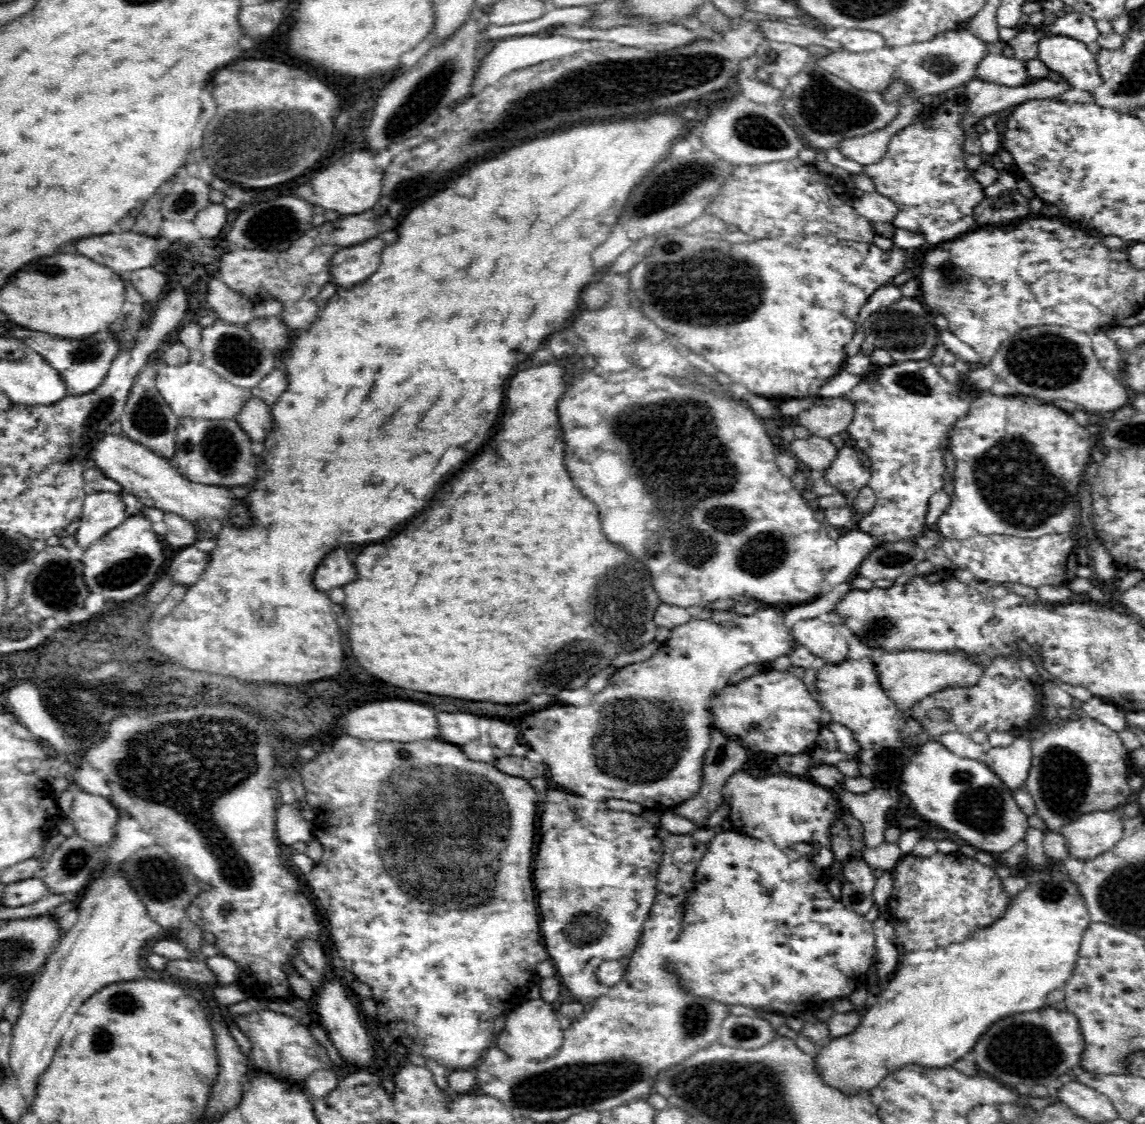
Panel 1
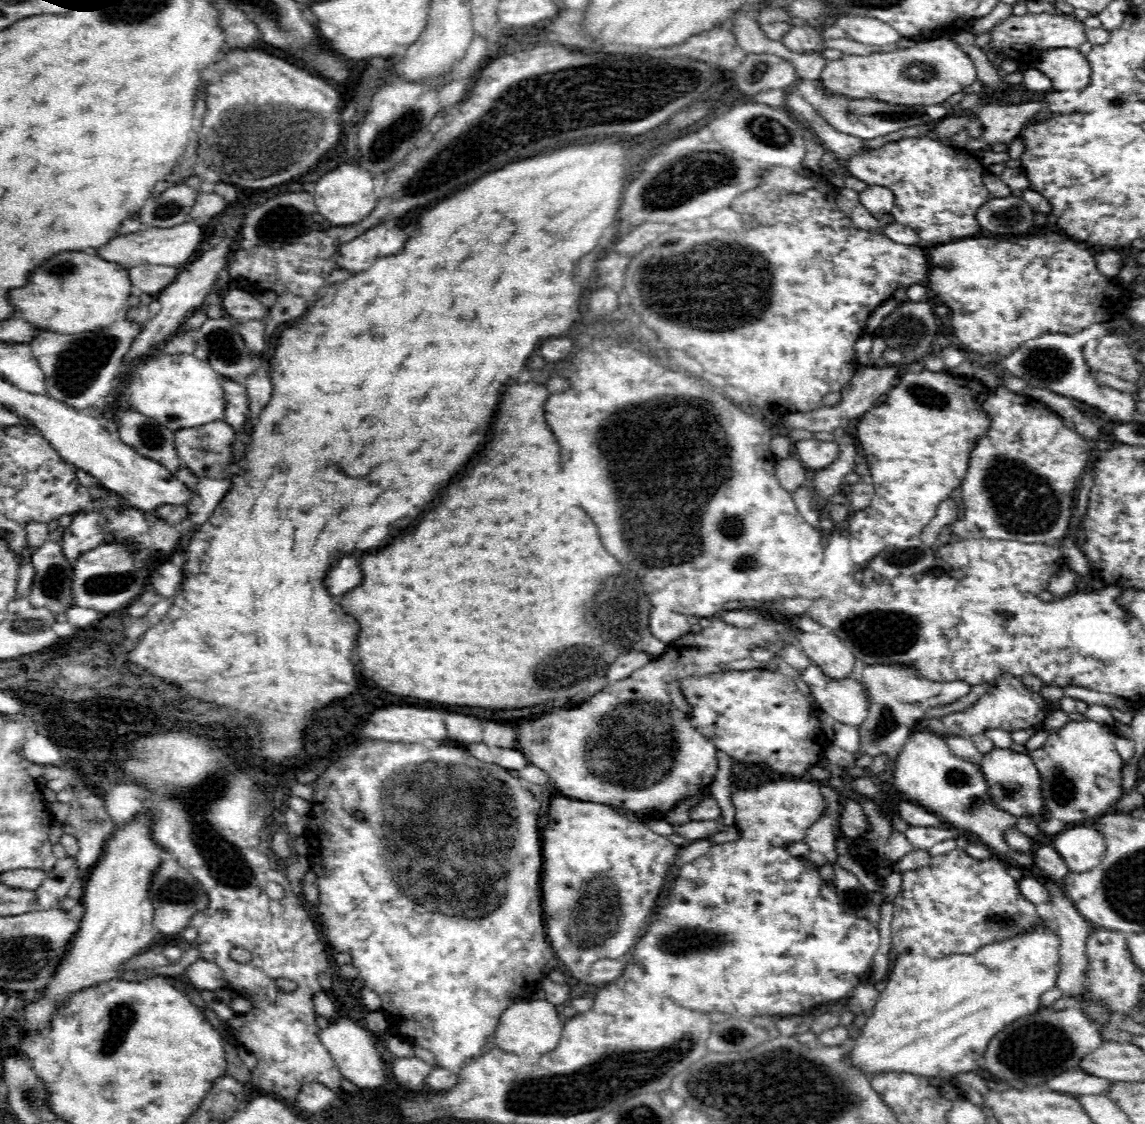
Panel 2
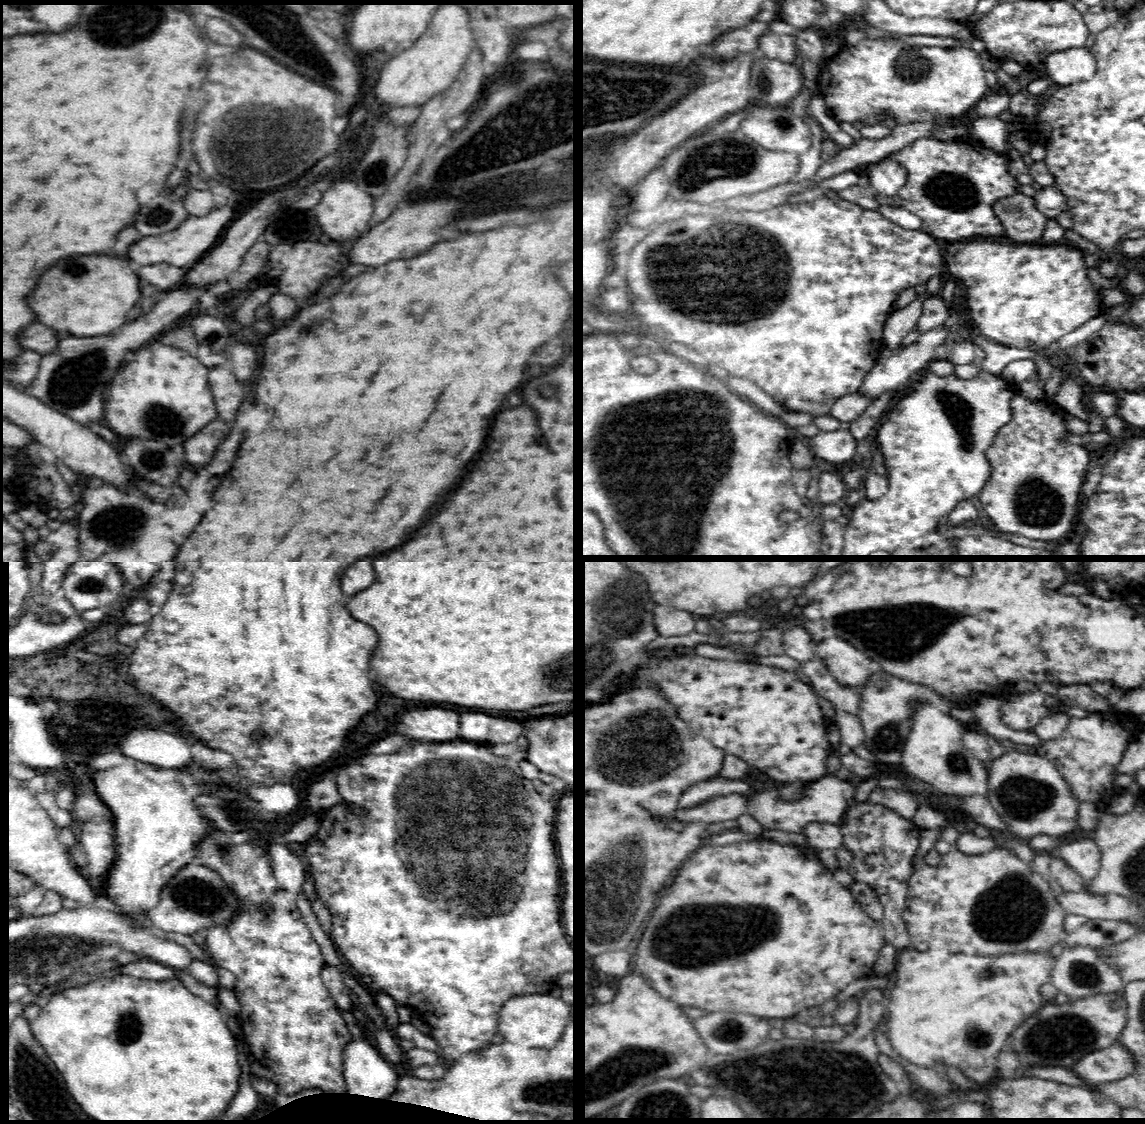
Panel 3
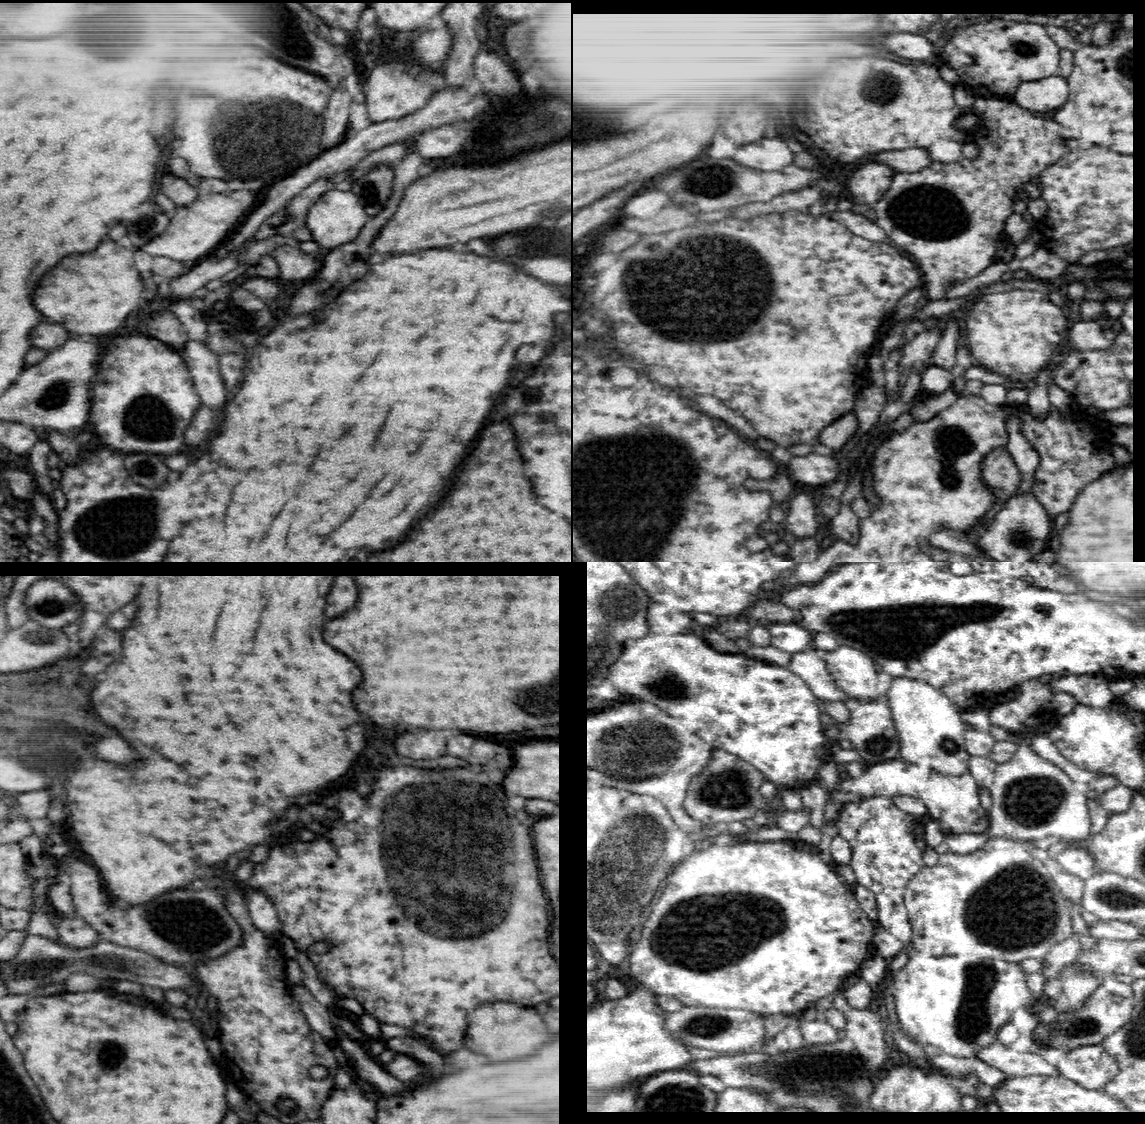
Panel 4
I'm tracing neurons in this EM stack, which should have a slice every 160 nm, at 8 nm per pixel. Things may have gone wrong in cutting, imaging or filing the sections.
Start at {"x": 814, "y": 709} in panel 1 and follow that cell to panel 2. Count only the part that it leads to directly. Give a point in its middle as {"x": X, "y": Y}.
{"x": 757, "y": 716}

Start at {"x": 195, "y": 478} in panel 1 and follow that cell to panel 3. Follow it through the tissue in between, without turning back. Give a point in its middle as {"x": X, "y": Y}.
{"x": 199, "y": 450}

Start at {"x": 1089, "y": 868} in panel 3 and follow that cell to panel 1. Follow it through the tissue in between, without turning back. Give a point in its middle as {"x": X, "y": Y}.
{"x": 1098, "y": 832}

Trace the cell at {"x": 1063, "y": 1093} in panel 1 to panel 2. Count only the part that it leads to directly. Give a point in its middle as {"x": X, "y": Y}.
{"x": 1107, "y": 1115}

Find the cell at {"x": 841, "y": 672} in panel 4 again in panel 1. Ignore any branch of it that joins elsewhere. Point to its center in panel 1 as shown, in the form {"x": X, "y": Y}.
{"x": 830, "y": 646}

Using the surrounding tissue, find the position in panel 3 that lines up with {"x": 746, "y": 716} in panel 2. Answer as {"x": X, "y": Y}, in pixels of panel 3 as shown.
{"x": 758, "y": 709}

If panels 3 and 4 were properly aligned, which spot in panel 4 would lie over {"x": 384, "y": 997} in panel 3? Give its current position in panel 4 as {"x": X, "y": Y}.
{"x": 362, "y": 1015}

